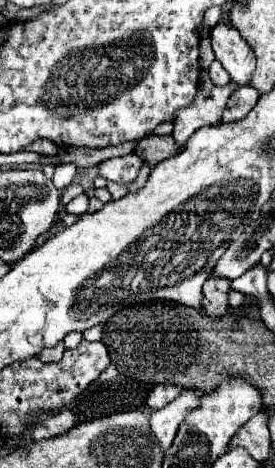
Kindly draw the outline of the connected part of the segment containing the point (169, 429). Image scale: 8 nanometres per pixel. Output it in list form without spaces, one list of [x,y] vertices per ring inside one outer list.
[[[186,386],[182,390],[182,394],[176,400],[172,400],[166,408],[152,412],[150,426],[164,450],[170,448],[170,444],[178,432],[178,426],[184,422],[188,410],[198,408],[198,398],[200,398],[200,392],[194,386]]]

